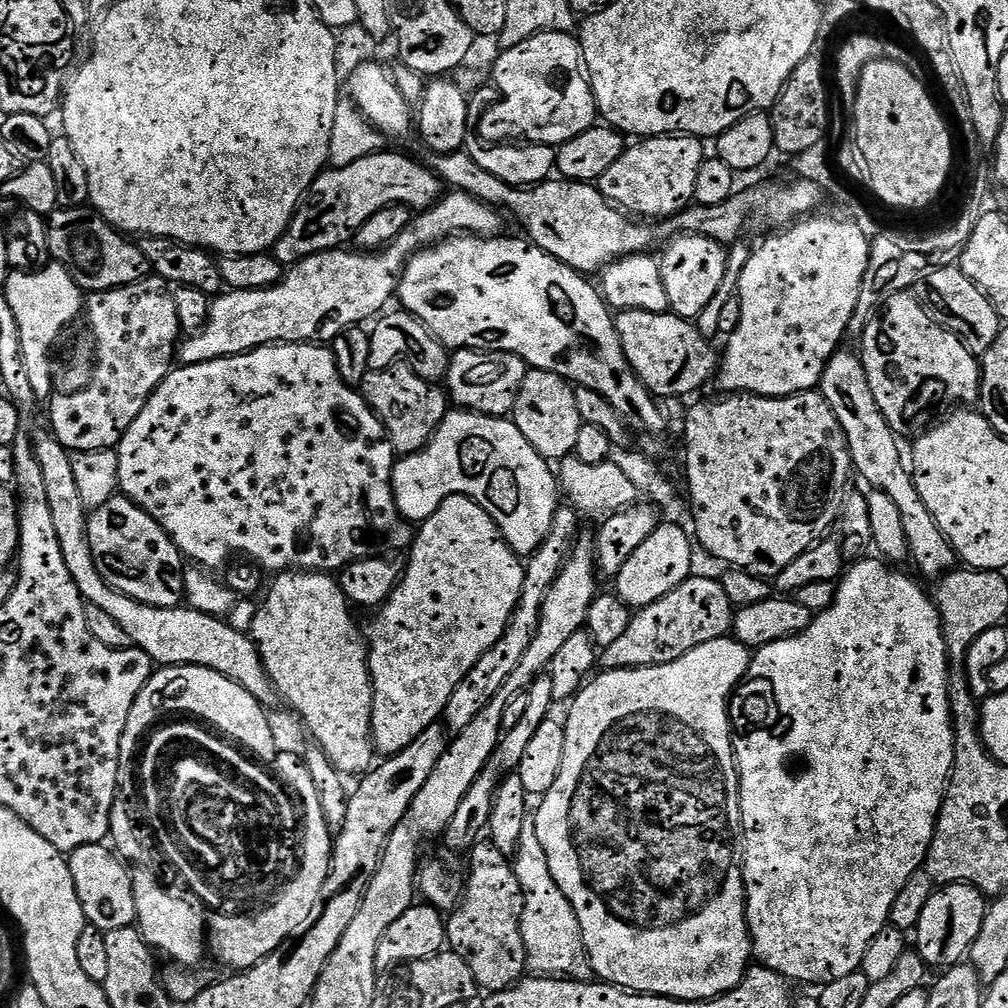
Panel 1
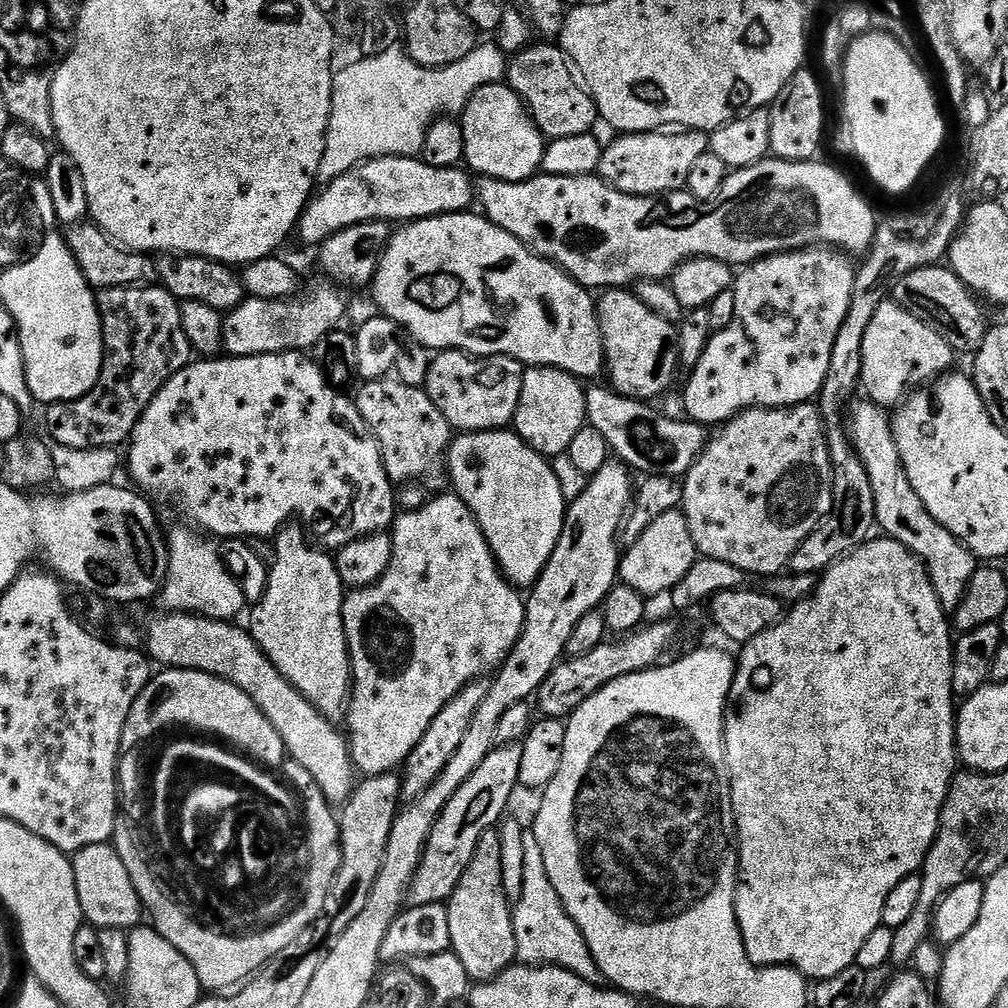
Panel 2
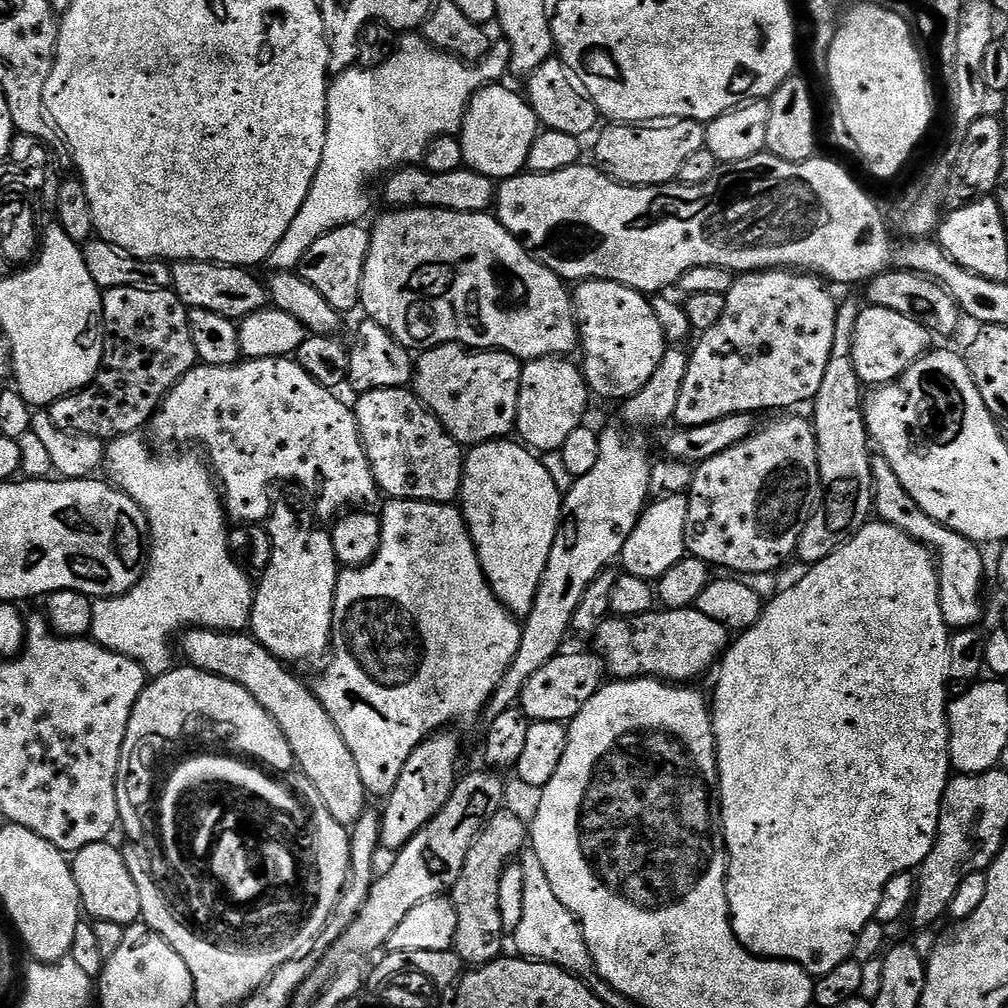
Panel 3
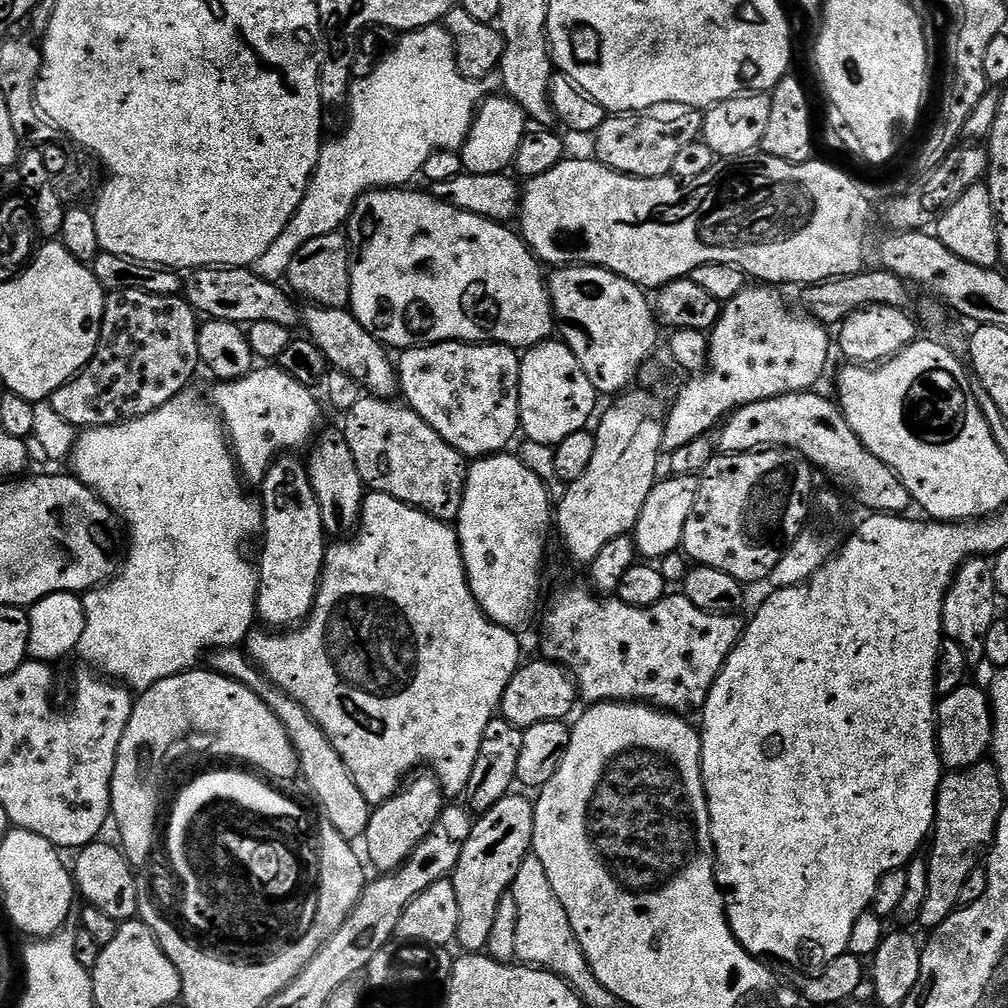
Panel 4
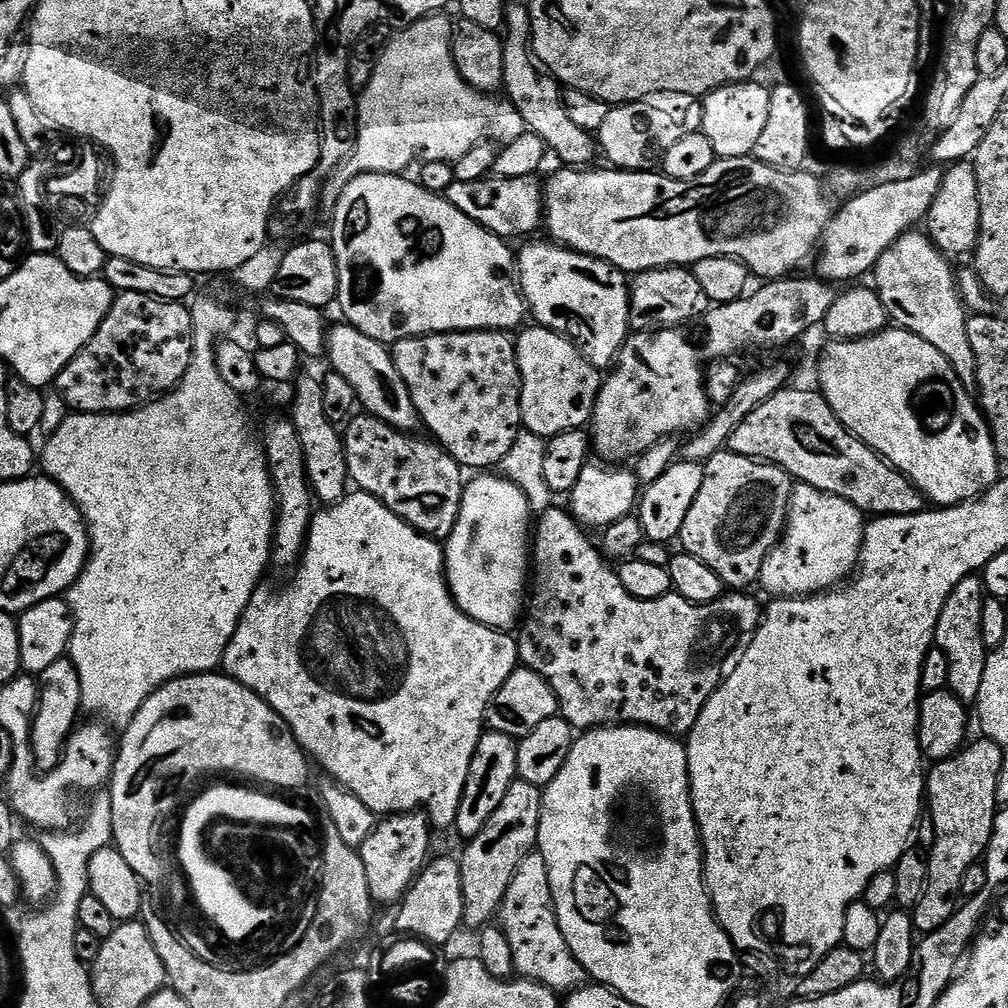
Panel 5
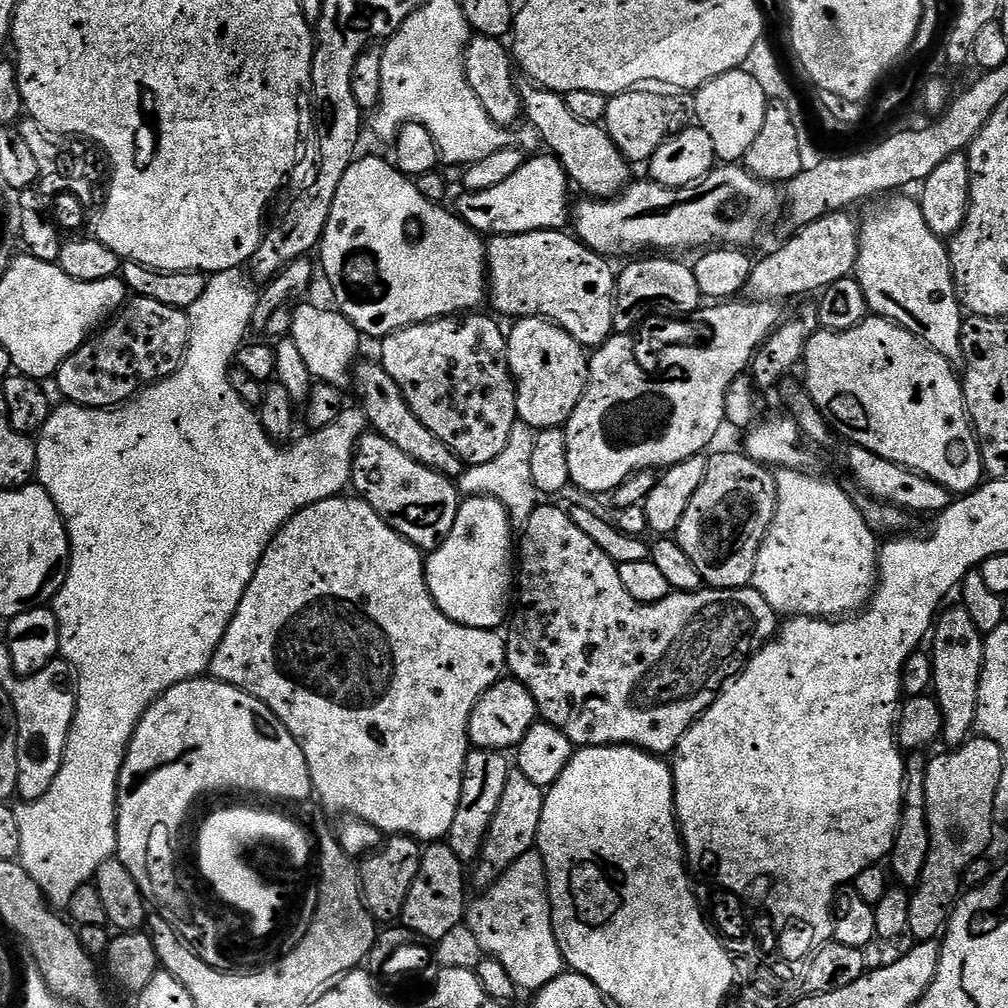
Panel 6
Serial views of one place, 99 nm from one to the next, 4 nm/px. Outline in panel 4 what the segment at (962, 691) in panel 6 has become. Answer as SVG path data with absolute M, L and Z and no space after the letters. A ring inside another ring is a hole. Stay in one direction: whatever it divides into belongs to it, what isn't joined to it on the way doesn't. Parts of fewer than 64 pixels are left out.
M984 558L965 560L952 577L952 585L944 593L942 622L944 623L943 635L949 640L958 642L969 661L984 660L984 635L998 618L996 600L998 601L998 593L996 583L992 580L991 563Z

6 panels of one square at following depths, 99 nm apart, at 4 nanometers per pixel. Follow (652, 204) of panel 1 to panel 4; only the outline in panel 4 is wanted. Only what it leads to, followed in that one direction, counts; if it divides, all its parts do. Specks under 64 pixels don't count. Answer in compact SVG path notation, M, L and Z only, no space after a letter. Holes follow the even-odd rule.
M661 104L658 108L647 108L641 112L605 115L602 126L594 134L594 156L607 168L613 168L624 176L649 180L669 175L682 146L697 143L701 136L702 116L697 109L681 104Z

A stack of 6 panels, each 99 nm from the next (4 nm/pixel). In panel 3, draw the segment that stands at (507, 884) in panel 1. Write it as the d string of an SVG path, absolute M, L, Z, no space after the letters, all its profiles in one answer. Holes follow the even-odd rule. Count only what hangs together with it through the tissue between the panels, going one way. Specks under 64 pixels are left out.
M508 811L495 812L484 823L484 828L470 846L470 854L466 854L458 882L450 889L450 899L458 918L454 950L468 966L488 964L491 960L501 959L503 953L500 951L504 948L506 936L502 914L498 910L498 882L502 882L504 867L525 851L530 840L526 820Z

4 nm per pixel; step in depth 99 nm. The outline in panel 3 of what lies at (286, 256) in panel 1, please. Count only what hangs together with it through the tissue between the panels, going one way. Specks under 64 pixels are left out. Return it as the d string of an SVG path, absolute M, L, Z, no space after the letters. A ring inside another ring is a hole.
M420 166L397 168L387 177L384 196L393 209L398 208L445 208L455 212L488 212L496 199L497 185L488 176L467 167L450 174L434 174Z

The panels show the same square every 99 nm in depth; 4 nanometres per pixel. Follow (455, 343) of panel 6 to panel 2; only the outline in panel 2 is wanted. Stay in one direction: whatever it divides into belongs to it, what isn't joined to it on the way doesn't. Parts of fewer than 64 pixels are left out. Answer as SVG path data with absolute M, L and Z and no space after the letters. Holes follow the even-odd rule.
M440 350L431 357L423 387L457 433L494 432L507 429L515 421L525 371L525 365L509 356L469 356Z

